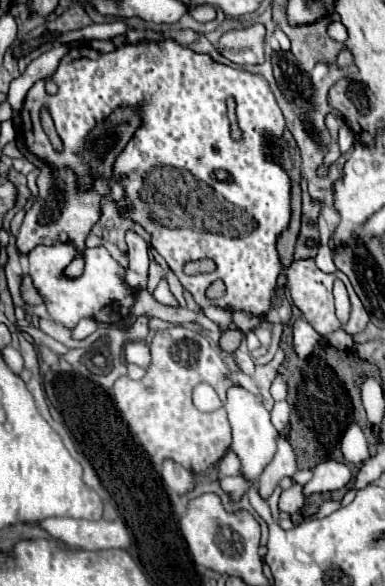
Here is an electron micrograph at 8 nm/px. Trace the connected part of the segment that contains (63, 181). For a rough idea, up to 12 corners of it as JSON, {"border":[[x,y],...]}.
{"border":[[41,169],[17,251],[71,243],[65,267],[83,273],[83,245],[111,193],[101,179],[79,193],[69,169]]}

